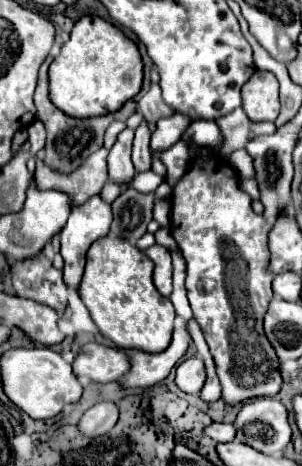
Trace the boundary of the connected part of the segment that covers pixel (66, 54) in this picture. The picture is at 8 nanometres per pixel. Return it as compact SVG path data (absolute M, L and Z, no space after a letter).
M80 18L70 40L62 46L48 70L50 102L72 118L94 118L116 112L126 100L136 96L142 86L142 60L134 42L116 26L98 18Z

